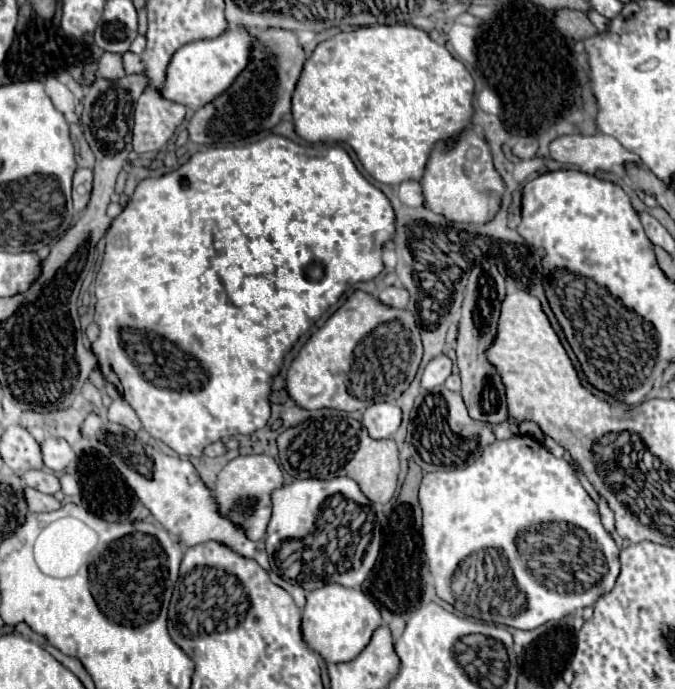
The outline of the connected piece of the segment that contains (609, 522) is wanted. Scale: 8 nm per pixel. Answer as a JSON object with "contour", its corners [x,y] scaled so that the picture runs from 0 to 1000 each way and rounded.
{"contour":[[[896,724],[887,727],[887,747],[890,747],[890,759],[893,759],[893,765],[899,768],[899,774],[908,774],[908,771],[911,771],[911,762],[908,762],[908,745],[905,745],[905,739],[899,736]]]}

